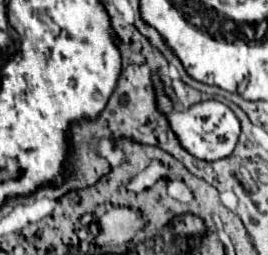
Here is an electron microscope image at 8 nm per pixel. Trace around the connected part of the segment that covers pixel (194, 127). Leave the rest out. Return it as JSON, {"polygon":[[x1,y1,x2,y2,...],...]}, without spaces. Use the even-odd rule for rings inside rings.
{"polygon":[[153,71,151,73,151,83,153,83,153,91,155,91,155,101,157,101,157,109,159,113,163,113,167,117,167,123,171,127,171,131,175,133,179,145,191,153,197,159,203,161,217,161,217,159,225,159,233,153,235,145,237,145,237,137,239,137,239,119,235,117,235,113,223,105,221,101,209,99,209,101,201,101,195,103,187,109,177,109,175,103,171,101,171,97,165,93,165,85,159,79,159,73]]}

